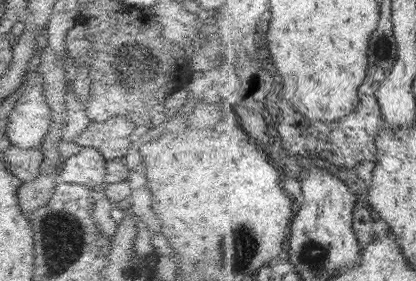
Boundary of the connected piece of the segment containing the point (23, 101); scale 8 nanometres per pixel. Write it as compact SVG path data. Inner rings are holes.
M34 69L27 71L24 78L27 78L27 82L24 83L25 90L8 116L6 135L12 144L28 149L42 146L44 135L48 132L51 123L51 110L43 94L43 85L38 72Z

